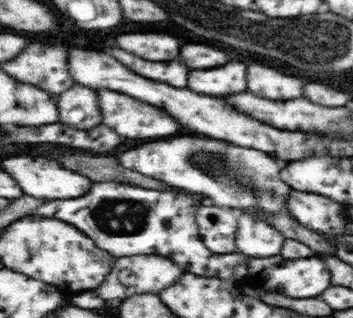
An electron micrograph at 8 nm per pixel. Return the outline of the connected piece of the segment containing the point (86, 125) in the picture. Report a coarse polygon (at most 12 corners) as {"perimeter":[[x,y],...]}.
{"perimeter":[[78,85],[60,97],[62,123],[90,131],[104,121],[100,97]]}

